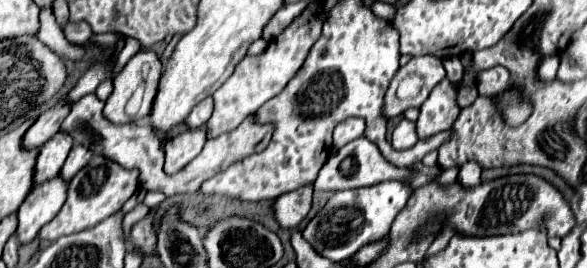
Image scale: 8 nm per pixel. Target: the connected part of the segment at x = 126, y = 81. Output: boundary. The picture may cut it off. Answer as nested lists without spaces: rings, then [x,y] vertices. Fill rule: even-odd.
[[[142,50],[134,54],[124,66],[124,70],[114,78],[114,90],[106,100],[104,116],[114,124],[128,124],[128,122],[136,122],[148,116],[152,100],[156,96],[160,72],[162,72],[162,64],[152,50]],[[142,84],[144,84],[144,100],[142,100],[140,110],[136,116],[126,116],[124,106],[134,94],[134,90]]]

